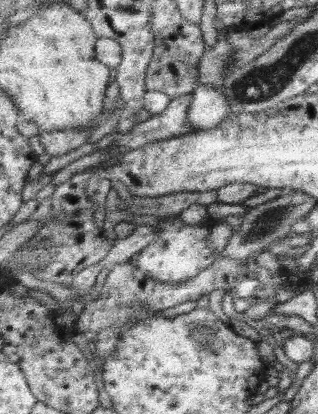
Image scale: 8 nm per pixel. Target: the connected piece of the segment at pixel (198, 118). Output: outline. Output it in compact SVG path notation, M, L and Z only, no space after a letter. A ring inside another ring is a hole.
M204 84L192 95L194 102L188 111L188 118L194 132L216 128L233 113L220 88L213 89Z

